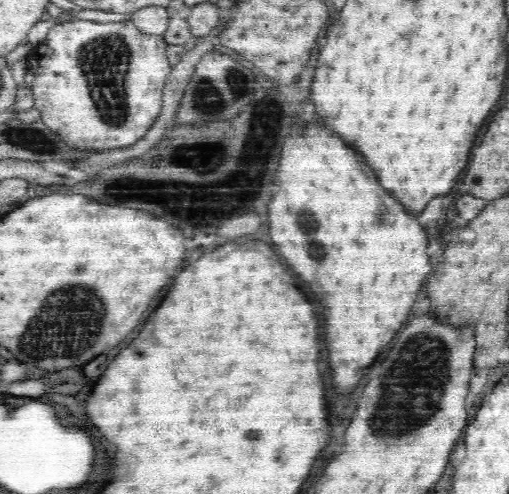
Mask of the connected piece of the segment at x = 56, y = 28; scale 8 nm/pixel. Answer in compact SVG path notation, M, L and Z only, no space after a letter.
M87 19L69 20L67 23L59 23L53 25L47 33L47 37L43 43L34 47L32 55L28 57L28 69L32 71L35 78L30 89L33 92L34 106L41 112L42 122L57 132L69 145L76 145L77 147L95 147L95 149L111 149L111 147L123 147L135 141L139 141L145 131L149 129L149 125L159 111L161 111L162 91L165 83L165 77L171 71L172 63L168 60L166 55L169 44L164 40L164 35L148 35L140 31L131 20L113 21L113 23L97 23L97 21L89 21Z

